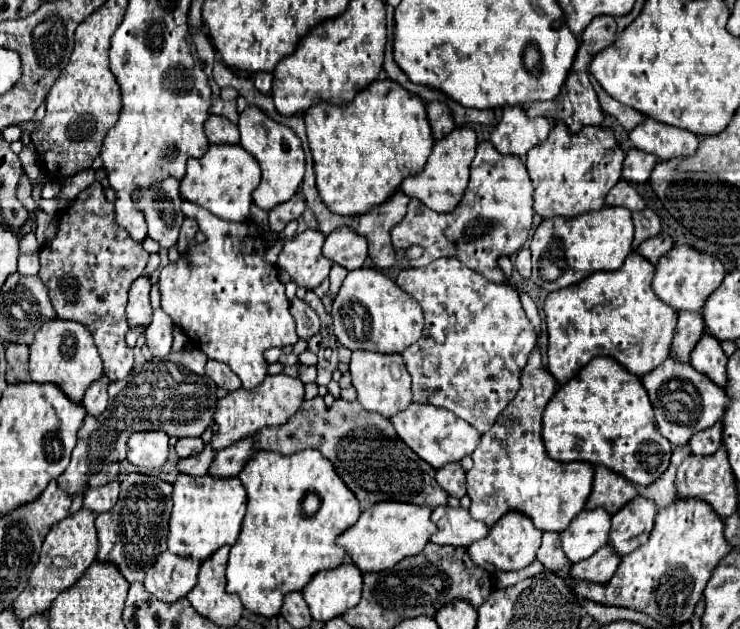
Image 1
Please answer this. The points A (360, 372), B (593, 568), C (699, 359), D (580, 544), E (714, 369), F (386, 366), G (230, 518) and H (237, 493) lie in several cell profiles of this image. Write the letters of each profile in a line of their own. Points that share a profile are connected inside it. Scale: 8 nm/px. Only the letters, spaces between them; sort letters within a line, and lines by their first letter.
A F
B
C E
D
G H

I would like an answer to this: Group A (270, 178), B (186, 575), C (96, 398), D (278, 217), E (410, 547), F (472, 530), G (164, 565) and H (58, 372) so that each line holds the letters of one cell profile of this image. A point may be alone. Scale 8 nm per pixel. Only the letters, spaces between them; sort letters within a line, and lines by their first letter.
A
B G
C
D
E
F
H

